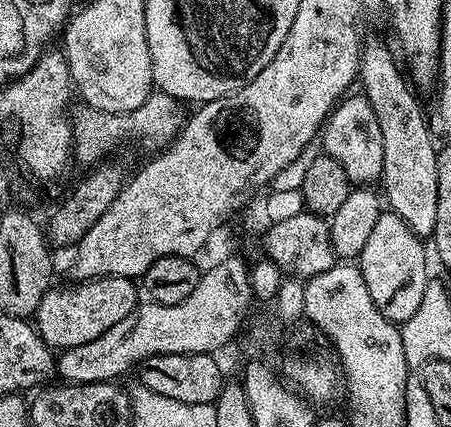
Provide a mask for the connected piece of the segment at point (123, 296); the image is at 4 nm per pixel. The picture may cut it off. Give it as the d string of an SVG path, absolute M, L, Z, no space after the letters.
M122 276L89 278L77 281L75 284L77 286L68 286L65 290L59 290L59 288L48 290L46 296L42 296L42 304L38 304L34 315L35 330L48 347L55 348L57 351L69 350L71 346L98 340L98 336L102 336L102 332L110 332L110 328L114 328L114 324L126 320L126 316L130 316L130 312L134 312L134 308L138 304L137 283L131 278Z

